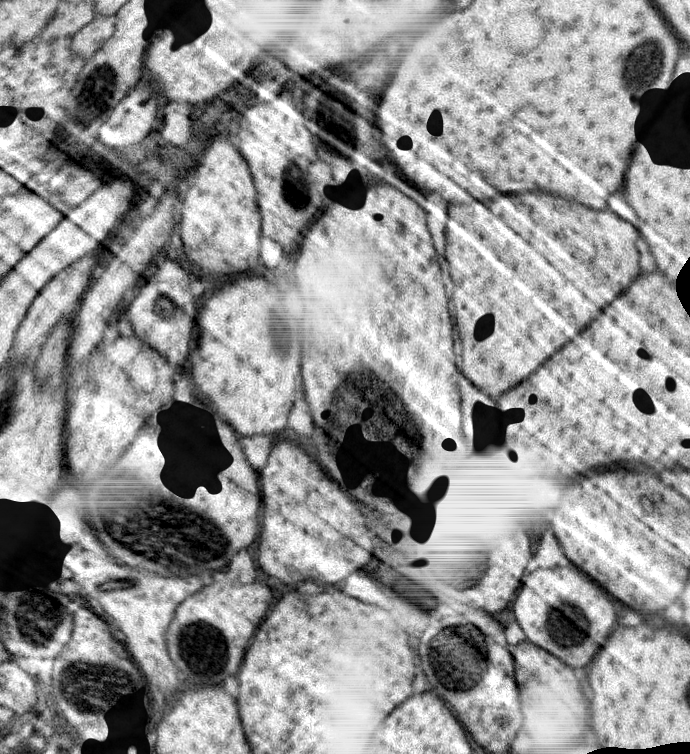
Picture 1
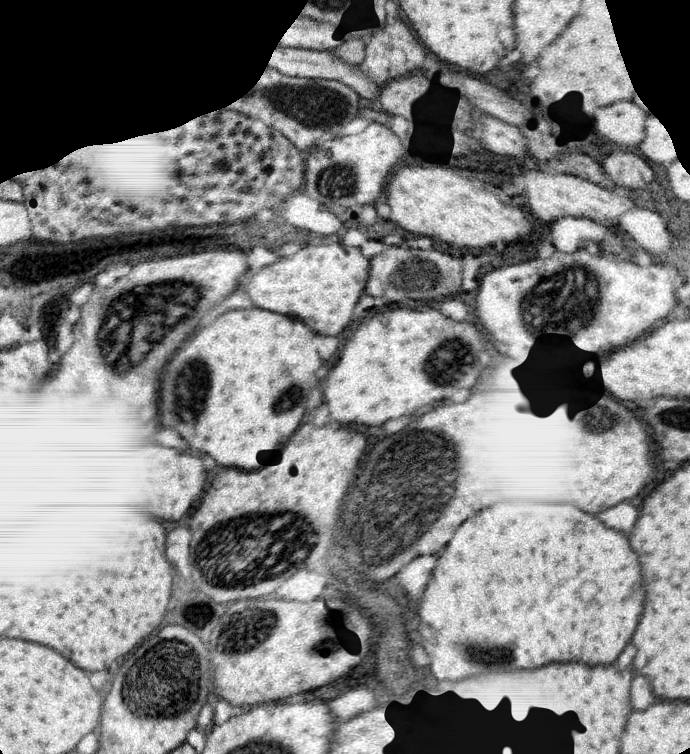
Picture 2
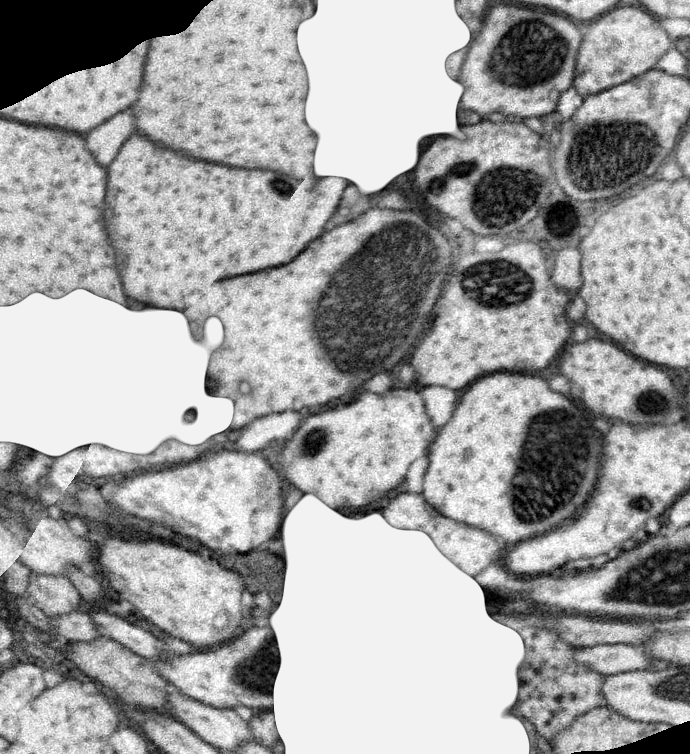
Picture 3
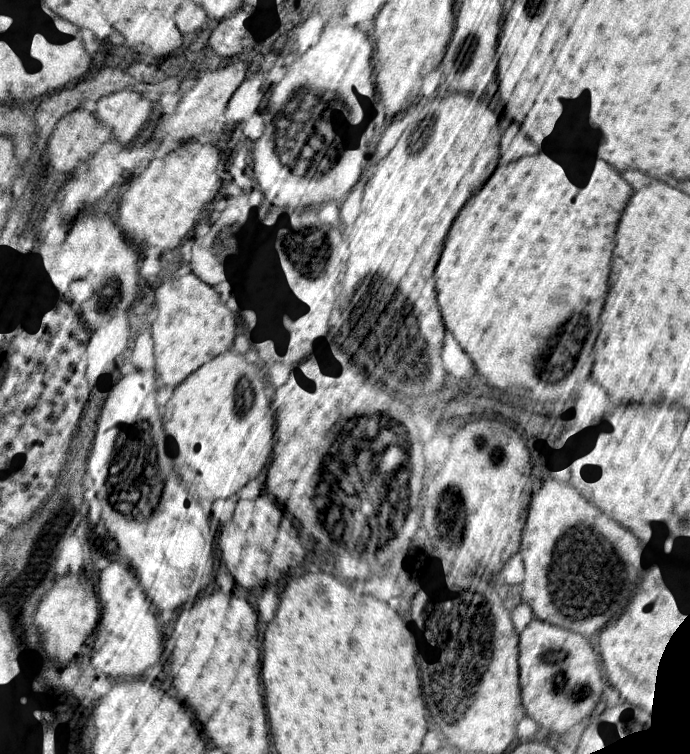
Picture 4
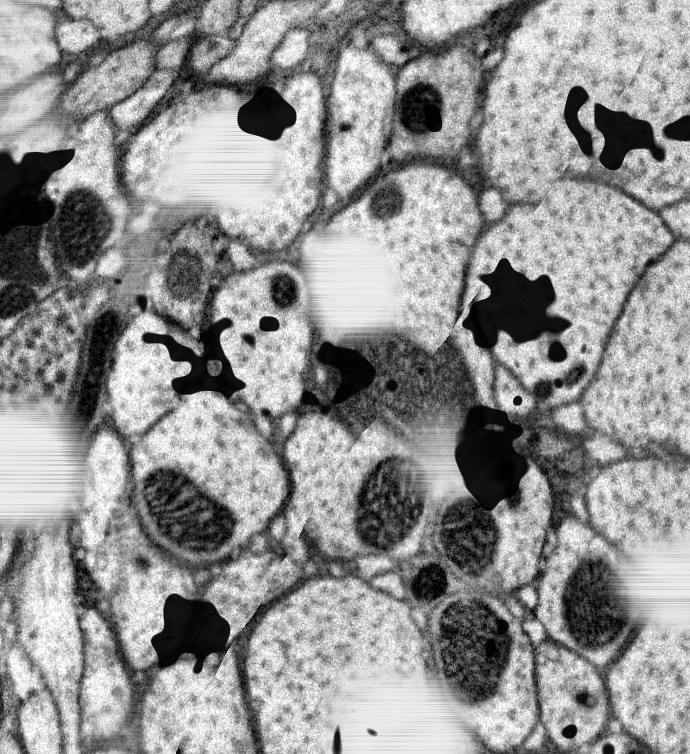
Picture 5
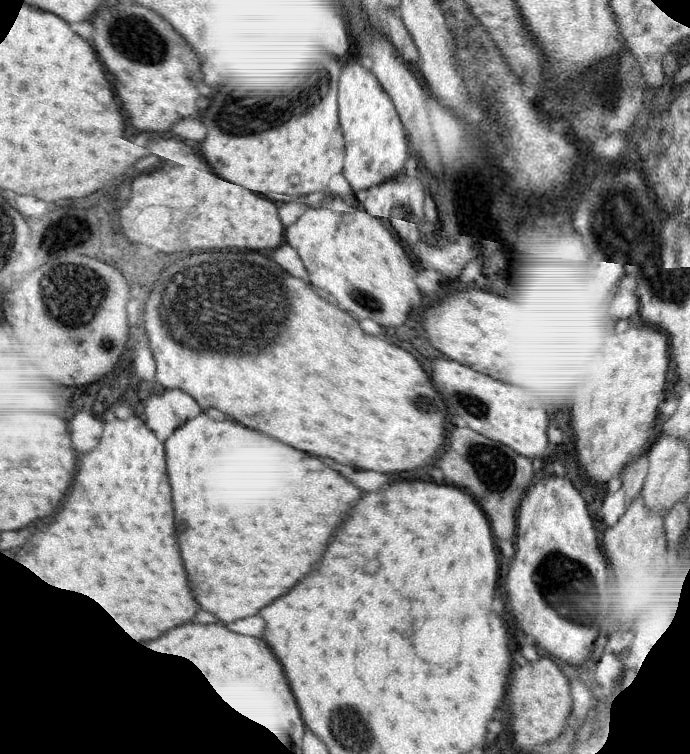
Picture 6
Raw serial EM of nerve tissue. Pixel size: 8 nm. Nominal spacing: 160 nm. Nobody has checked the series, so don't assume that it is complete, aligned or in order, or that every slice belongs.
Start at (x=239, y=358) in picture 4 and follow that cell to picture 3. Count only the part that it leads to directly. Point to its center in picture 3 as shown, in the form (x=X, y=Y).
(x=517, y=459)

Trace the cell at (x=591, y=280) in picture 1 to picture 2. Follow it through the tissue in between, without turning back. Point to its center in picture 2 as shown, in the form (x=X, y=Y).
(x=526, y=585)

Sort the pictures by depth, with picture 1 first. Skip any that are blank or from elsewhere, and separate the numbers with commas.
1, 6, 3, 5, 2, 4

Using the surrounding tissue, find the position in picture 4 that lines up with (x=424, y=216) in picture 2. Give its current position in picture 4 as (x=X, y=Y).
(x=177, y=209)

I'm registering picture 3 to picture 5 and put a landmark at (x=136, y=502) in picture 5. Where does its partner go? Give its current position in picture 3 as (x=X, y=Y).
(x=544, y=516)

